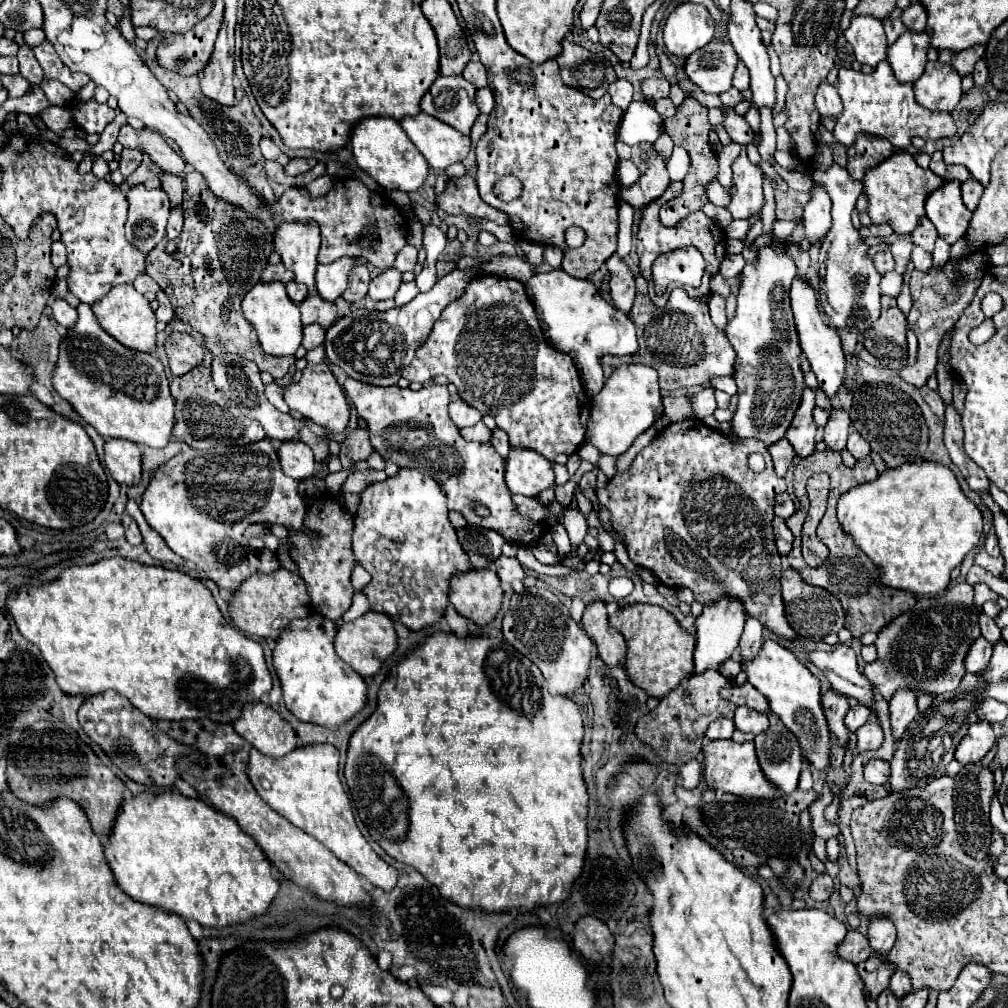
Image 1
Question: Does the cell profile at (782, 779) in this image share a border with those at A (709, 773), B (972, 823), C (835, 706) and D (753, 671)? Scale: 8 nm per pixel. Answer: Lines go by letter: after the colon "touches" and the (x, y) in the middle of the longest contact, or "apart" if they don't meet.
A: touches (763, 769)
B: apart
C: apart
D: touches (797, 740)

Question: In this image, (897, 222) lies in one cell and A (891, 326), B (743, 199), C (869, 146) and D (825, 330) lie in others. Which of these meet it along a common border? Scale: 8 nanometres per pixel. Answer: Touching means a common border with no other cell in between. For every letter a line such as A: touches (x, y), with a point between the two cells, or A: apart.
A: apart
B: apart
C: touches (877, 165)
D: apart

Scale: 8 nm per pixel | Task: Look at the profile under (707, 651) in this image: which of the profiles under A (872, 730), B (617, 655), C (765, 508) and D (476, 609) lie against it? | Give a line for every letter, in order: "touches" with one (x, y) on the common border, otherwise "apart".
A: apart
B: apart
C: touches (731, 596)
D: apart

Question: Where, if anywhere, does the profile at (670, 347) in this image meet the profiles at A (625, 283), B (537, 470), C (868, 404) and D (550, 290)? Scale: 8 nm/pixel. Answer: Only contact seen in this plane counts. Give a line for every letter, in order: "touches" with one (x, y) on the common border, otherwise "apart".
A: touches (635, 294)
B: apart
C: apart
D: touches (636, 333)

